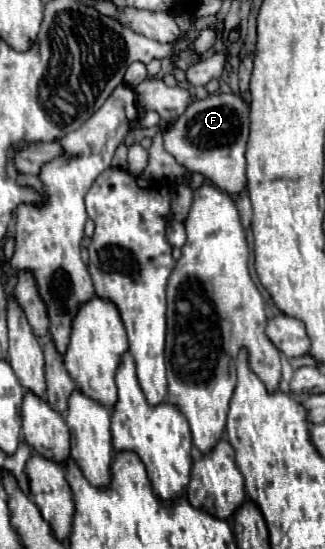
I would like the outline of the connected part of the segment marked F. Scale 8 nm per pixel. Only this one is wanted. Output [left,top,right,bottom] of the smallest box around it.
[163,94,249,194]

